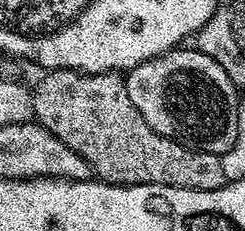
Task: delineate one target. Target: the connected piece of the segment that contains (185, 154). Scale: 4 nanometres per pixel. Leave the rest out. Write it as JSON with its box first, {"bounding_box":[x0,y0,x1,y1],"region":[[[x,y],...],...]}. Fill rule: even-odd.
{"bounding_box":[32,69,228,191],"region":[[[54,69],[43,74],[37,85],[32,89],[32,115],[39,124],[45,129],[50,130],[55,137],[62,139],[66,143],[66,147],[70,147],[74,151],[78,151],[78,155],[84,157],[84,164],[89,170],[92,169],[97,178],[102,181],[108,181],[112,185],[165,185],[166,187],[182,187],[183,189],[197,189],[198,191],[214,191],[218,187],[228,184],[226,179],[226,171],[222,171],[222,156],[219,153],[211,153],[210,151],[202,151],[201,149],[191,149],[182,143],[178,143],[174,139],[170,139],[166,135],[162,135],[158,131],[154,131],[154,127],[150,127],[150,123],[146,123],[146,119],[142,119],[142,115],[138,115],[138,107],[134,107],[130,95],[124,86],[124,77],[119,72],[109,71],[107,73],[82,73],[78,69]]]}

